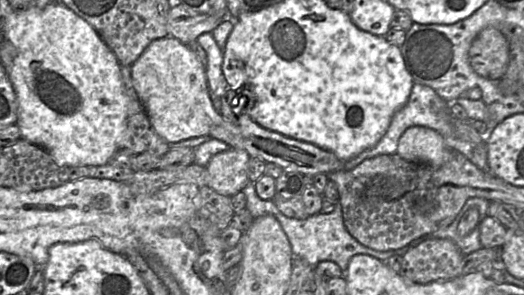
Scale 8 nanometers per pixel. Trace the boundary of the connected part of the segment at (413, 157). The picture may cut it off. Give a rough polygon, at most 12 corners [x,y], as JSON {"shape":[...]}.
{"shape":[[411,126],[396,154],[438,167],[450,151],[439,132]]}

